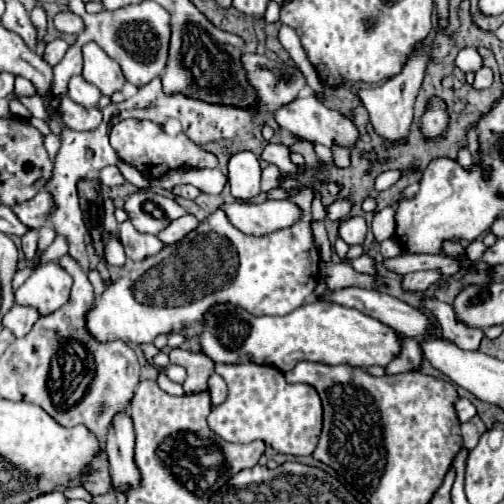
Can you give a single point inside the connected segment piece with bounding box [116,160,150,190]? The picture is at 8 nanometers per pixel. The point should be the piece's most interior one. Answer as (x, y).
(132, 175)

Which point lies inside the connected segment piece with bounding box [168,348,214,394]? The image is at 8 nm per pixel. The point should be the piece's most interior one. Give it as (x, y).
(199, 368)

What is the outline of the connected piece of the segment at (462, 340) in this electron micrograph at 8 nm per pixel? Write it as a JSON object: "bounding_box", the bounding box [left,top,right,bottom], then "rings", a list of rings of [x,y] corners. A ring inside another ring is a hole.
{"bounding_box":[426,298,484,350],"rings":[[[436,298],[426,300],[426,310],[434,316],[440,326],[442,336],[454,342],[462,350],[476,350],[484,332],[480,328],[472,328],[462,320],[456,320],[456,312],[452,312],[450,304],[442,304]]]}

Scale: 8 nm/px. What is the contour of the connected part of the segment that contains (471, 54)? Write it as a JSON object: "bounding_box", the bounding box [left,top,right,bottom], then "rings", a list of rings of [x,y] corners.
{"bounding_box":[456,48,482,72],"rings":[[[464,48],[456,56],[456,66],[462,72],[478,72],[482,68],[482,58],[480,58],[480,54],[474,48]]]}

